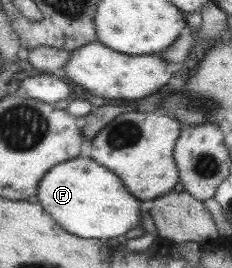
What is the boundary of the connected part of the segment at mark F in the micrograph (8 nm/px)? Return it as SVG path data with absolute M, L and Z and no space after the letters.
M79 156L66 162L59 162L49 168L46 175L38 182L35 196L38 198L38 203L42 205L42 209L56 221L58 226L62 226L62 230L78 238L116 239L117 236L124 235L127 230L140 224L138 222L140 206L147 206L134 198L112 172L104 170L97 162L92 162L90 157Z

